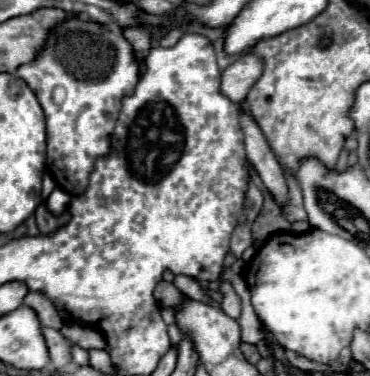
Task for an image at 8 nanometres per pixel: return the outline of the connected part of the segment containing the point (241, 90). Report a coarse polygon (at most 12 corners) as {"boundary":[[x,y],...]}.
{"boundary":[[254,54],[222,70],[220,92],[240,104],[262,74]]}

